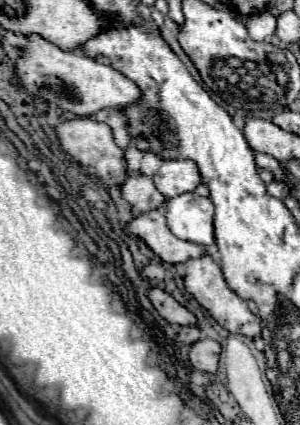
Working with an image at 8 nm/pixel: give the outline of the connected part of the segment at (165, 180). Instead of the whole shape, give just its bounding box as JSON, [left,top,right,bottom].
[154,159,202,197]

